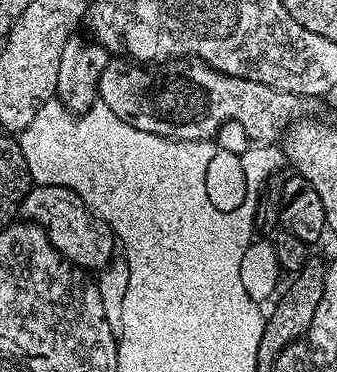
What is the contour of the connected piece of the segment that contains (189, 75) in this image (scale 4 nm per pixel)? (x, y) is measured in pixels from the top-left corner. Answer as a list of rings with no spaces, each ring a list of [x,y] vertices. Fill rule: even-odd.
[[[179,57],[177,61],[163,61],[153,67],[129,59],[112,59],[104,67],[98,80],[98,96],[124,123],[145,133],[155,133],[172,141],[208,141],[217,138],[218,128],[235,121],[248,131],[251,142],[274,143],[285,134],[288,126],[307,116],[311,102],[300,95],[281,93],[264,83],[224,75],[196,57]]]

